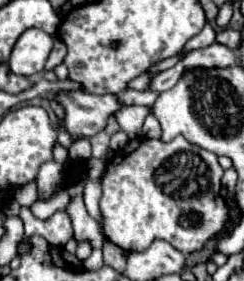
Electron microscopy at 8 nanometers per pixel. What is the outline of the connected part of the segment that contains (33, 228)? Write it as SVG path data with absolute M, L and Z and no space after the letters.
M21 208L19 216L25 222L25 238L41 236L53 246L65 246L65 242L73 237L71 220L65 210L55 212L49 220L35 218L29 208Z

